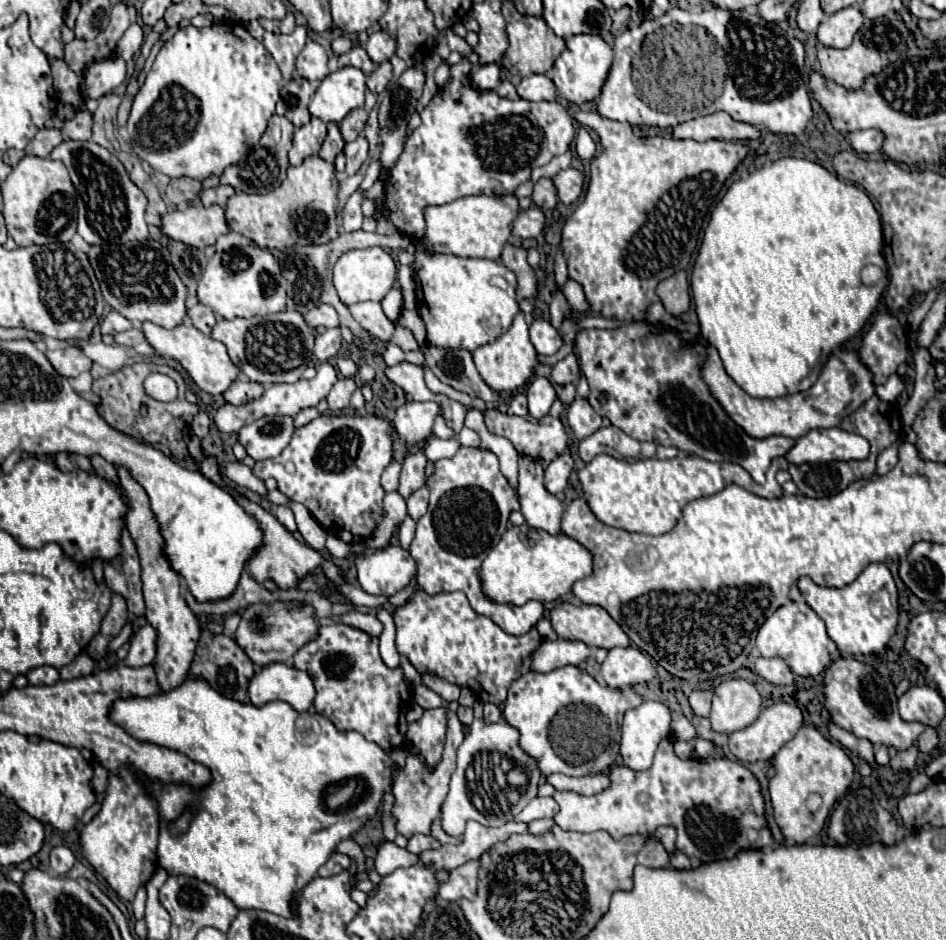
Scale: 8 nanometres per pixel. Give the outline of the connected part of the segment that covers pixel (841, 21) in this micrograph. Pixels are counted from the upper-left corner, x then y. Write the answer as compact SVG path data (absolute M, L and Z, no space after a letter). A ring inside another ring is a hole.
M843 8L825 18L817 30L817 40L829 48L847 48L853 42L855 32L863 26L863 14L859 8Z

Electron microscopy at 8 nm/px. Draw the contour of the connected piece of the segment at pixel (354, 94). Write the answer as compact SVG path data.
M339 68L325 76L309 104L309 112L323 122L341 122L353 108L363 106L366 90L366 76L359 68Z

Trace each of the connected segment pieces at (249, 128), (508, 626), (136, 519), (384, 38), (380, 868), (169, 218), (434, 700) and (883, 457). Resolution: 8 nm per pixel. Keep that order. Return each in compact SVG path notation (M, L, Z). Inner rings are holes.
M219 22L213 24L209 28L195 28L195 26L187 26L181 28L175 36L171 36L159 50L151 72L145 78L145 84L139 88L135 100L133 100L133 108L129 114L129 122L127 122L127 130L131 134L131 146L135 150L135 154L141 160L147 160L151 164L153 170L159 170L163 174L167 174L169 178L181 178L181 176L189 176L195 180L205 180L211 174L221 176L221 172L231 166L231 164L239 164L245 159L247 152L249 153L255 144L259 142L259 138L263 136L265 128L267 128L267 120L275 114L275 104L279 100L279 80L281 80L281 70L275 64L275 60L271 58L271 54L265 50L265 46L255 40L241 24L235 22Z
M461 446L453 458L437 460L433 474L427 478L431 492L427 516L417 522L417 534L411 542L411 556L417 562L417 582L427 594L445 594L461 590L477 614L491 618L501 630L521 636L537 626L543 618L541 602L525 606L507 606L487 600L479 584L479 564L507 530L509 512L519 510L515 488L499 470L499 458L491 450Z
M117 468L117 472L119 472L121 488L125 494L125 502L127 502L127 528L137 544L137 552L139 552L141 568L143 568L143 596L147 604L145 618L157 632L157 656L153 666L155 666L155 674L157 674L161 690L171 692L177 686L181 686L185 678L189 676L189 668L195 658L195 648L197 648L201 630L199 630L199 622L195 614L187 608L187 602L183 600L179 592L179 586L181 586L179 576L175 576L167 560L163 560L163 550L161 550L163 540L159 540L159 528L155 528L155 518L151 516L147 494L143 492L143 488L139 488L139 484L135 484L135 480L131 480L131 476L127 476L127 472L123 472L123 468Z
M379 30L367 38L365 50L375 64L381 64L395 54L395 40L391 36L387 36L387 32Z
M383 842L383 846L377 852L377 858L375 858L375 870L379 872L379 876L389 876L399 866L415 866L415 864L419 864L419 858L415 854L399 848L393 842Z
M189 206L187 210L171 210L161 216L161 232L193 248L215 244L217 236L227 234L227 222L221 206Z
M419 684L413 688L413 702L419 704L423 710L433 710L433 708L441 708L443 700L439 694L435 694L431 688L427 688L425 684Z
M895 442L893 446L889 446L887 450L883 450L877 456L877 474L879 476L885 476L897 464L897 448L899 448L899 442Z

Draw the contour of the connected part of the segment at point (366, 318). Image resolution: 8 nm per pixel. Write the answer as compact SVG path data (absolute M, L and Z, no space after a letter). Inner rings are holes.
M379 302L353 304L353 306L349 306L349 312L361 324L361 328L365 328L367 332L375 334L381 340L391 340L391 336L395 332L395 326L383 314L383 308L381 308Z

